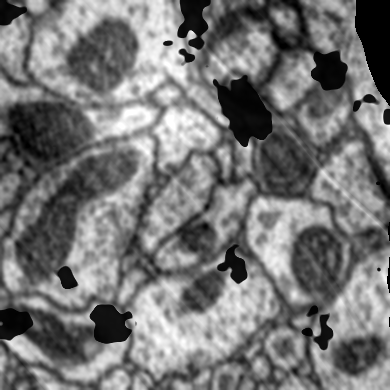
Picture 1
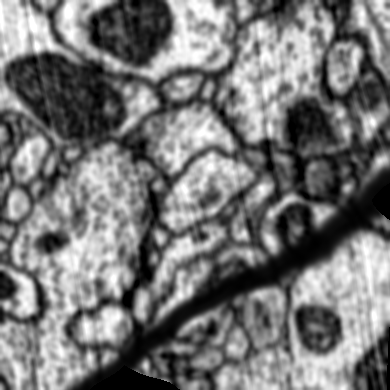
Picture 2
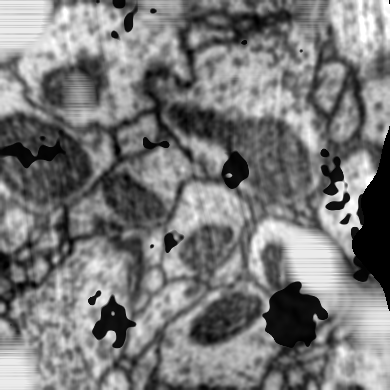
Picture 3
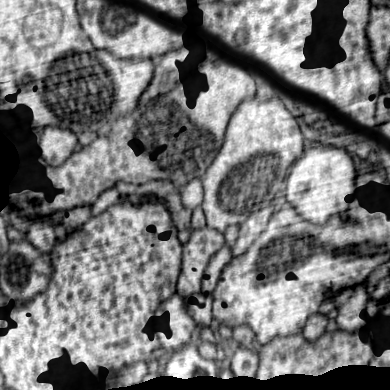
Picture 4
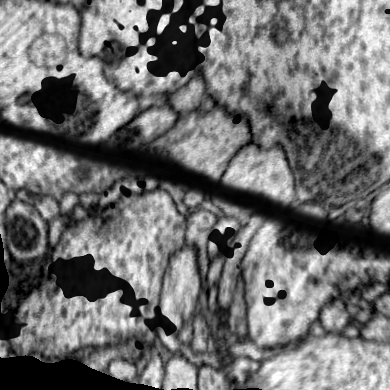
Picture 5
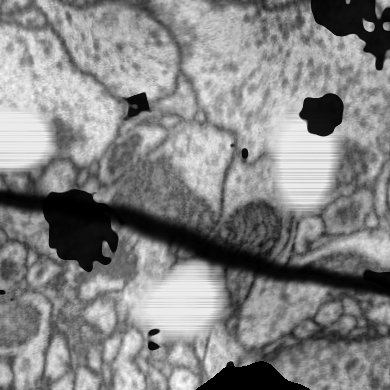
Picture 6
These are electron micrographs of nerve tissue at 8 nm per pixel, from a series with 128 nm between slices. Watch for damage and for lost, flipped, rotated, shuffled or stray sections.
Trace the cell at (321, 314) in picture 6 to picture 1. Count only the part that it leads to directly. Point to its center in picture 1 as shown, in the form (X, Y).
(260, 370)

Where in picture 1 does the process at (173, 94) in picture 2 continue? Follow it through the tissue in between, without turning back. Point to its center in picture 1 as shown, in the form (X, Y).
(168, 95)

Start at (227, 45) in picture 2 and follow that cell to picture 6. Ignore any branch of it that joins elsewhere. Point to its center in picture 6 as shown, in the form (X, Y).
(118, 47)

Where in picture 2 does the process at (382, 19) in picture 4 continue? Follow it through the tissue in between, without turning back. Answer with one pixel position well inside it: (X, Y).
(344, 62)

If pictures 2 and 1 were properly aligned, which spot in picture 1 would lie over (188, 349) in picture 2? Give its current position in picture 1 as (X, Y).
(223, 371)

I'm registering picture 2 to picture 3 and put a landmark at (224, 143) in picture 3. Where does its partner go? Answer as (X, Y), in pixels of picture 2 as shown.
(260, 118)

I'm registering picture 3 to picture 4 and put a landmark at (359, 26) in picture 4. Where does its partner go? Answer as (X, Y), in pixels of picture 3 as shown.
(325, 74)

